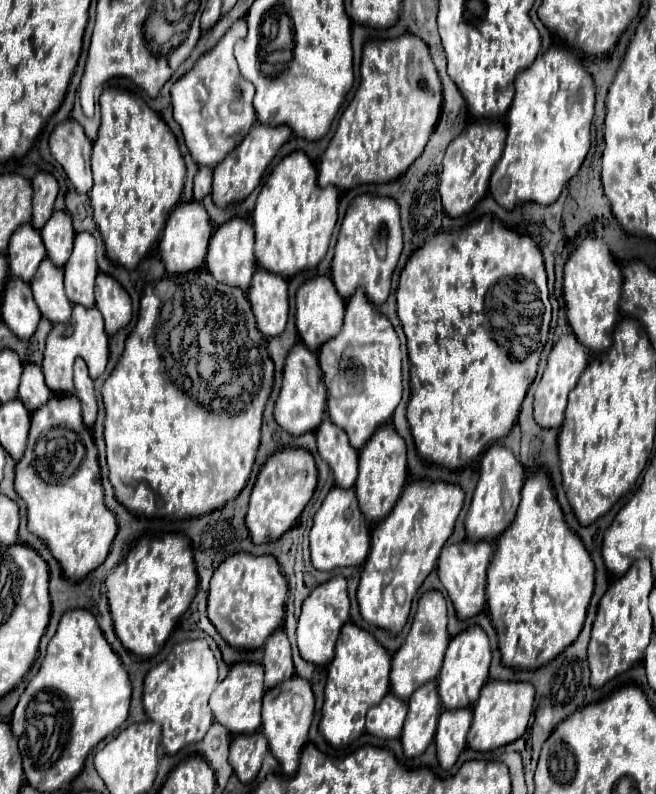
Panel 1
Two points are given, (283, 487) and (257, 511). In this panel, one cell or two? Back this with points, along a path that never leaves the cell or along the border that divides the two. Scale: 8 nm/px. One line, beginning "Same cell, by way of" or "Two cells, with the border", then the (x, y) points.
Same cell, by way of (268, 511)

